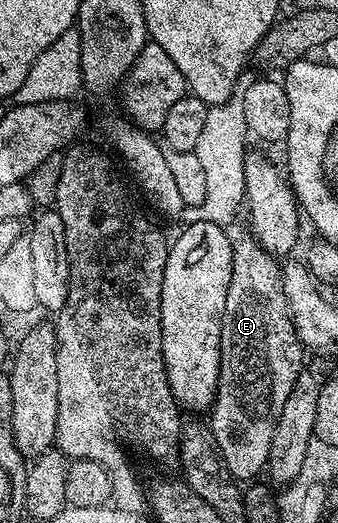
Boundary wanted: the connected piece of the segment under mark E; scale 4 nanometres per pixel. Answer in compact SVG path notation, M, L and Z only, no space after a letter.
M246 235L243 241L234 241L232 251L232 283L228 283L228 303L224 307L224 319L222 320L222 338L220 339L220 379L218 380L218 393L214 396L214 404L208 410L208 424L210 434L214 437L214 443L218 447L218 452L222 454L222 461L226 465L226 470L230 476L239 483L250 483L259 472L265 470L268 451L272 447L272 434L276 432L276 423L280 419L280 411L284 411L284 402L288 400L288 394L296 383L299 373L303 372L302 353L304 346L298 339L298 333L294 329L294 323L290 319L290 311L286 308L286 296L282 290L282 265L279 258L271 254L261 246L253 236Z

